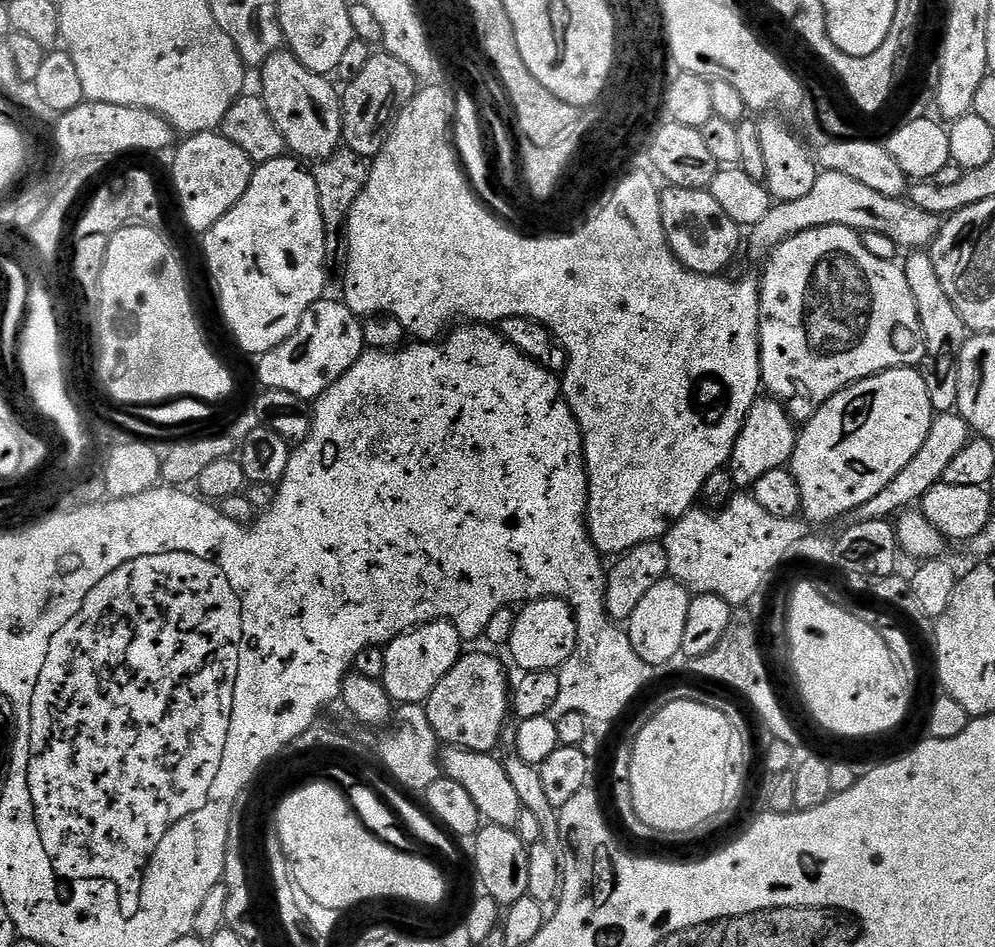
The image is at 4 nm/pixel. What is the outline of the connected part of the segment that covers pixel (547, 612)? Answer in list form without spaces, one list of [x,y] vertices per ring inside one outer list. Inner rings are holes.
[[[542,596],[525,603],[516,612],[514,634],[510,634],[506,651],[512,655],[521,673],[556,672],[563,669],[563,664],[578,652],[576,629],[576,613],[566,601]]]

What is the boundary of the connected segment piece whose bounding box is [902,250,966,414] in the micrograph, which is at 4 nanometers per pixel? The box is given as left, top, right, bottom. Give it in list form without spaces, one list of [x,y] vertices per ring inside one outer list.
[[[912,250],[902,260],[906,282],[914,294],[914,306],[918,306],[918,318],[922,322],[922,334],[926,342],[924,360],[918,365],[926,382],[926,394],[930,394],[933,413],[951,412],[958,402],[958,374],[956,363],[960,361],[960,351],[966,339],[966,329],[954,302],[946,295],[942,282],[938,282],[938,270],[934,270],[931,255],[924,250]]]

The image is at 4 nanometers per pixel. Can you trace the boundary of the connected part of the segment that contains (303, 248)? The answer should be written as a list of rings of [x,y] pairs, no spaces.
[[[288,154],[278,157],[274,162],[259,165],[253,171],[250,186],[246,186],[246,194],[242,194],[242,198],[238,198],[236,205],[226,214],[222,214],[222,218],[218,218],[218,222],[214,222],[212,229],[203,233],[202,236],[204,256],[208,259],[208,272],[212,275],[213,282],[216,283],[216,296],[220,299],[220,312],[224,315],[224,324],[232,331],[237,346],[242,351],[249,352],[253,358],[259,358],[264,353],[274,350],[274,346],[286,342],[286,338],[290,338],[290,334],[294,334],[294,330],[298,330],[298,322],[302,322],[302,314],[306,314],[306,310],[310,310],[310,306],[325,295],[324,283],[328,280],[329,265],[326,262],[326,238],[322,222],[322,206],[318,206],[316,177],[309,169],[307,172],[303,167],[307,168],[299,159]]]

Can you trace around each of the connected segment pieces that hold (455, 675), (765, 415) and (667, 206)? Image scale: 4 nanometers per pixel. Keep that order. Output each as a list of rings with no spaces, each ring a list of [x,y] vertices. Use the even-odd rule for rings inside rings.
[[[484,652],[467,653],[438,682],[426,707],[430,726],[434,726],[436,737],[445,745],[491,753],[506,731],[504,719],[510,716],[510,680],[504,677],[504,668],[494,657]]]
[[[771,398],[756,399],[750,414],[746,414],[742,422],[742,430],[734,442],[726,465],[726,472],[732,475],[733,482],[740,487],[737,489],[751,489],[752,484],[762,478],[762,474],[785,467],[792,459],[797,435],[797,425],[780,403]]]
[[[665,187],[660,194],[662,226],[666,230],[668,245],[676,261],[700,276],[715,276],[725,271],[724,267],[736,256],[740,248],[742,229],[730,222],[722,206],[702,188]]]

